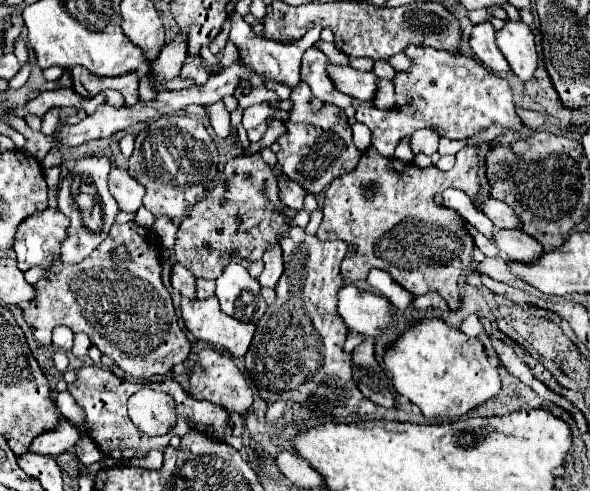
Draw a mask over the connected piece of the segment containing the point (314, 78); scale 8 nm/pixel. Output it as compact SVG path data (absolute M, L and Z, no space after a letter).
M310 47L302 59L302 81L306 81L310 85L314 97L318 97L320 101L346 109L354 103L354 97L344 95L334 87L328 71L326 71L328 63L330 63L330 59L320 49Z

